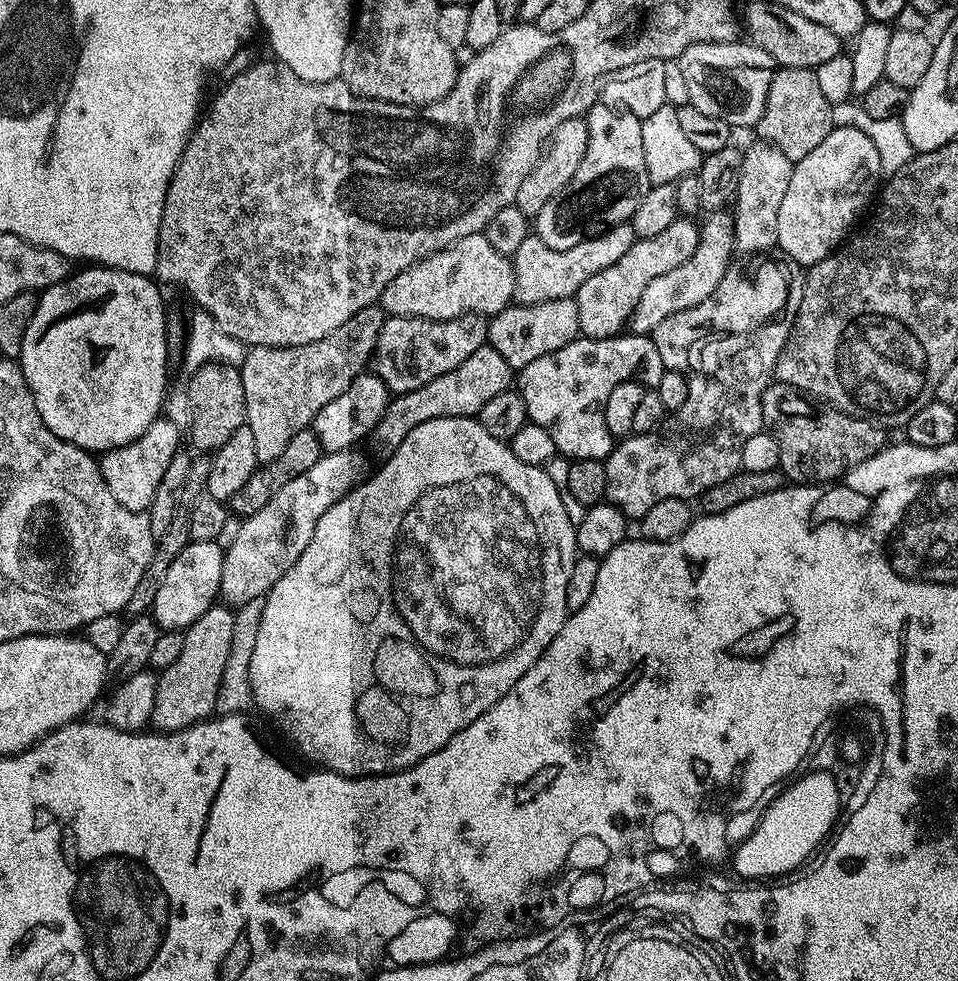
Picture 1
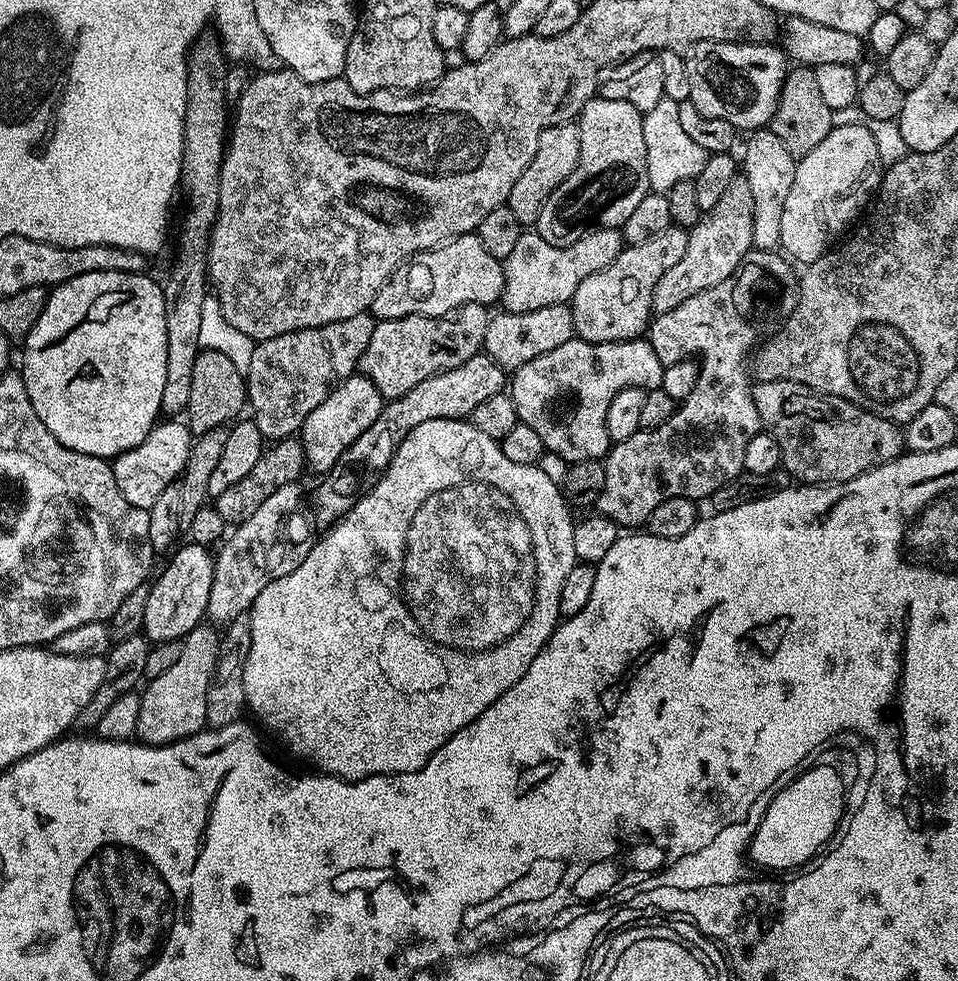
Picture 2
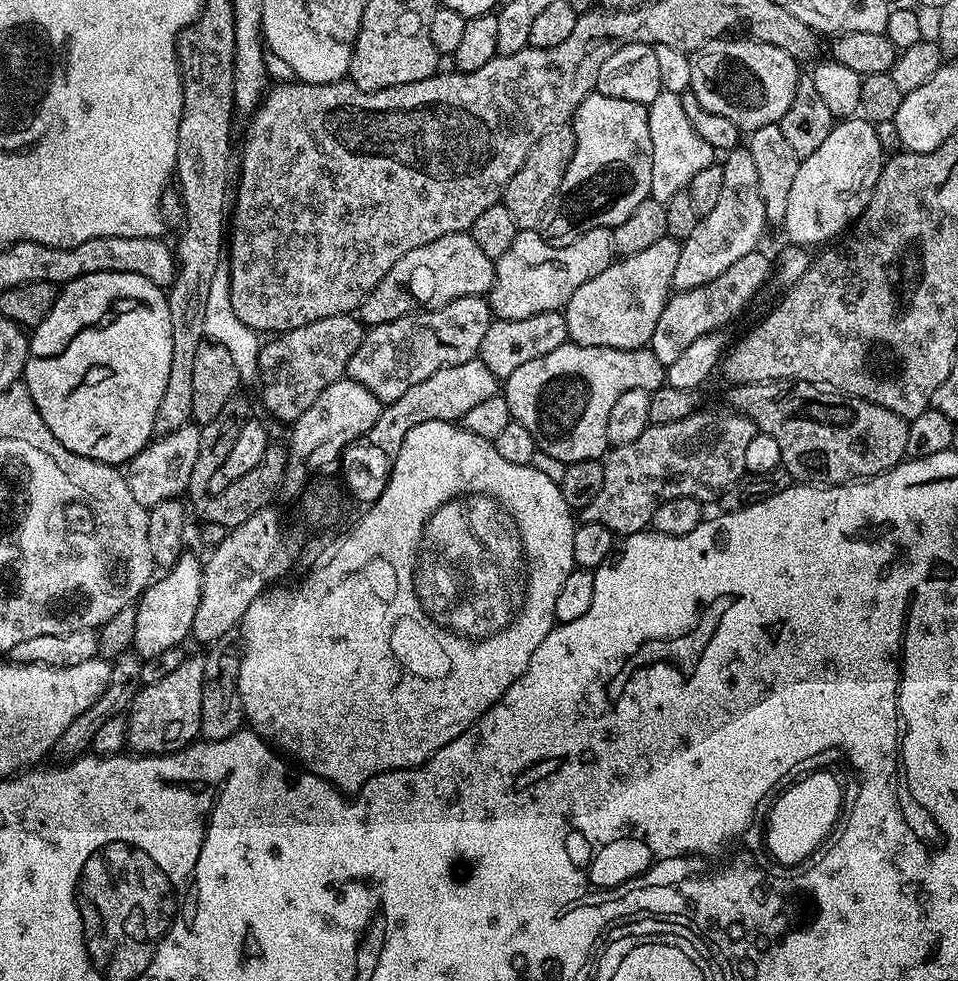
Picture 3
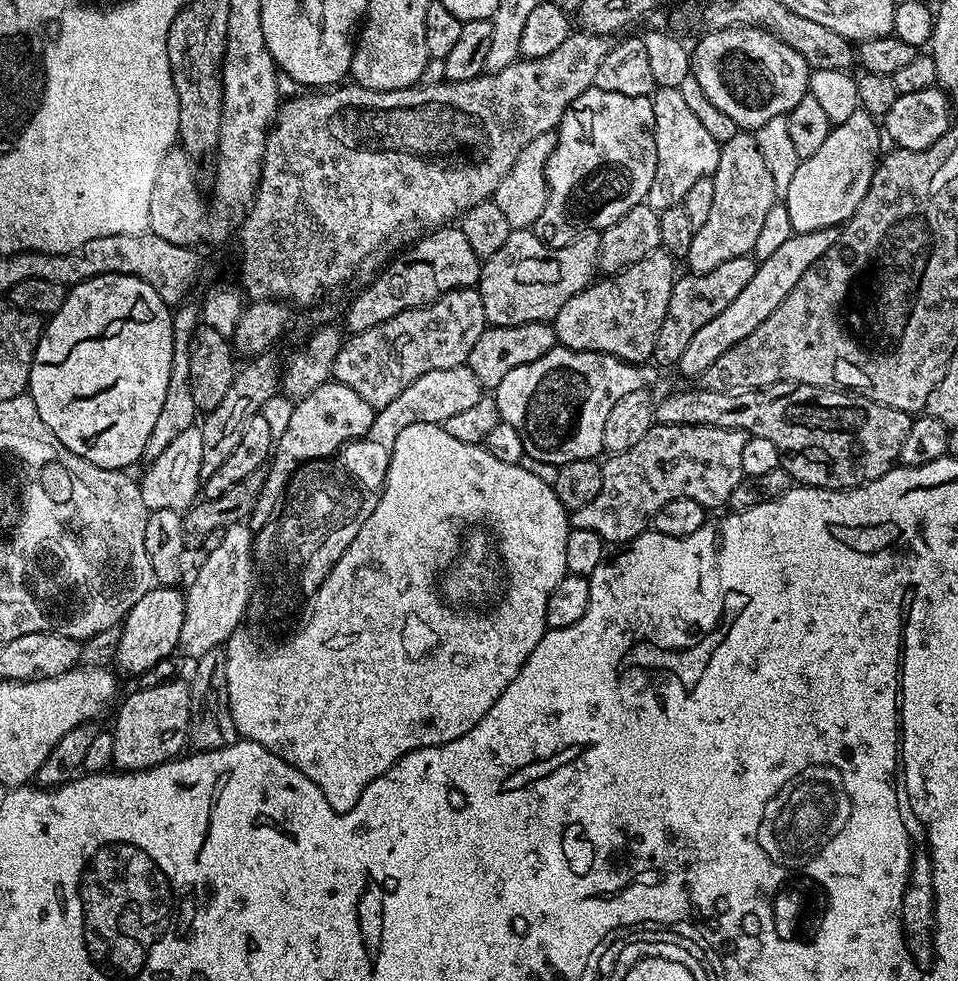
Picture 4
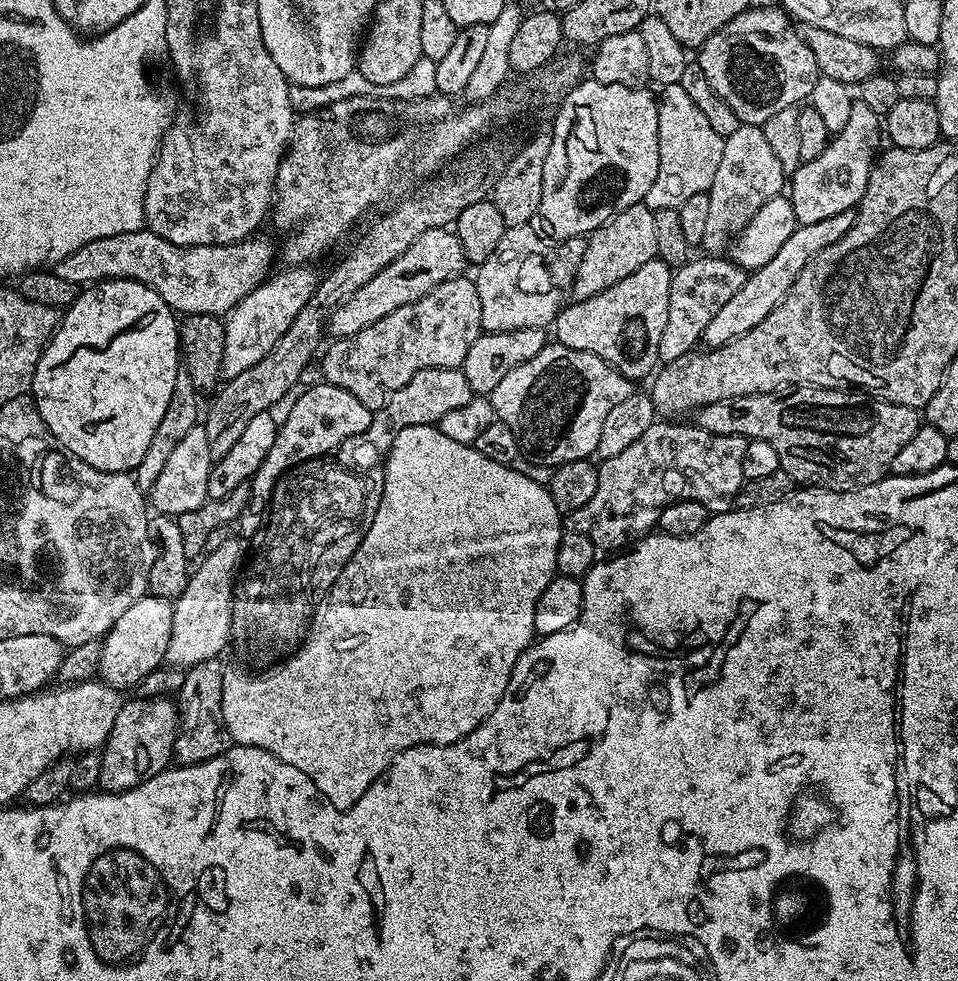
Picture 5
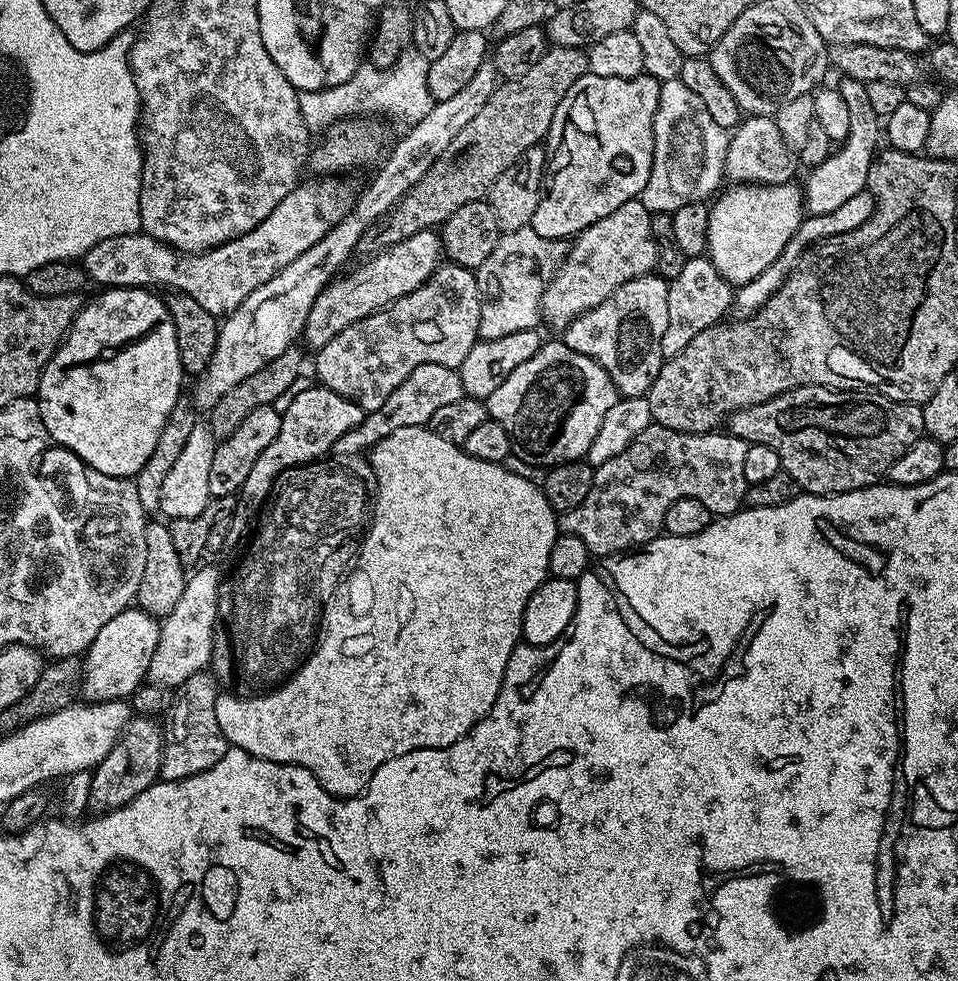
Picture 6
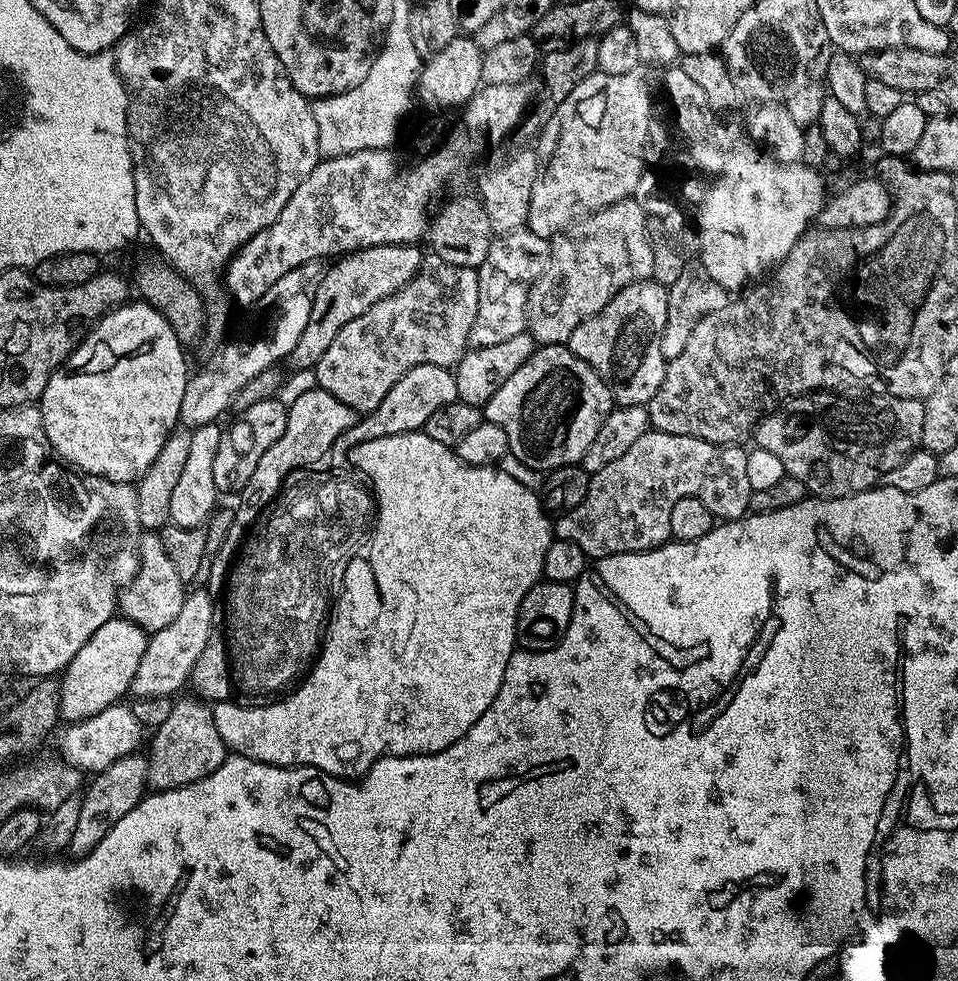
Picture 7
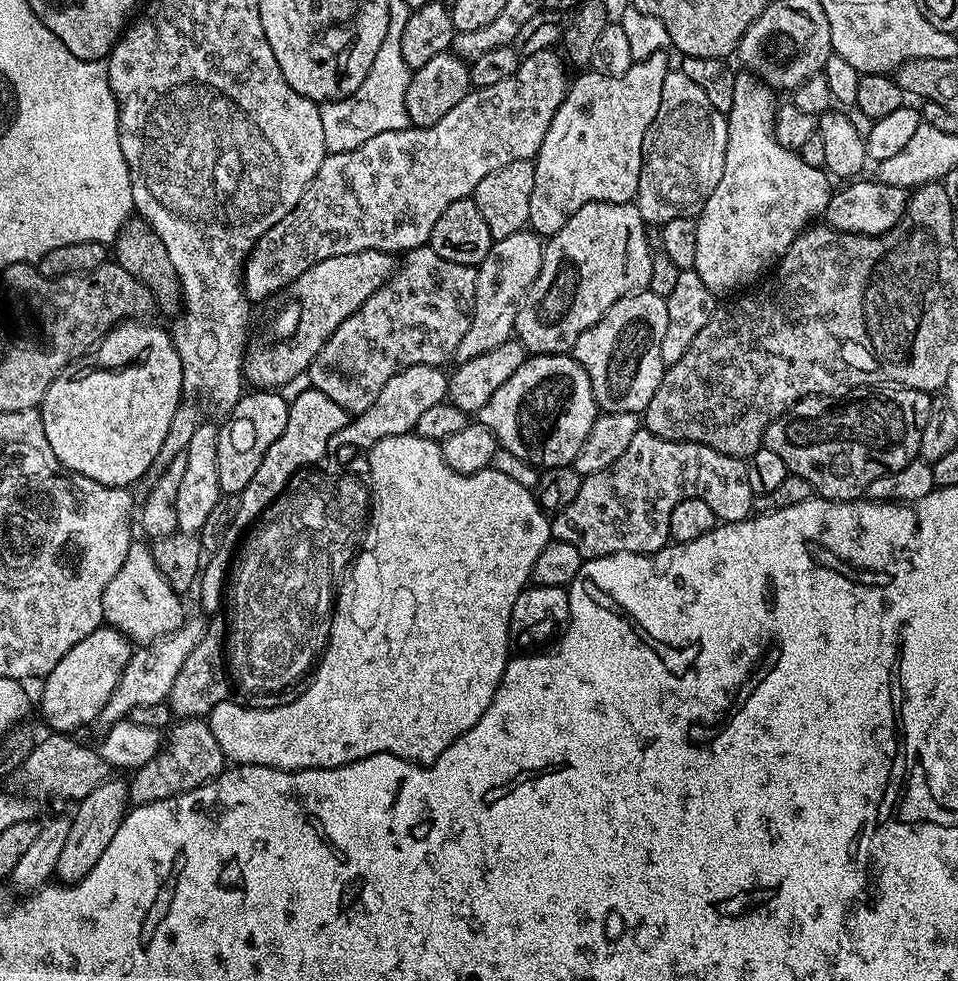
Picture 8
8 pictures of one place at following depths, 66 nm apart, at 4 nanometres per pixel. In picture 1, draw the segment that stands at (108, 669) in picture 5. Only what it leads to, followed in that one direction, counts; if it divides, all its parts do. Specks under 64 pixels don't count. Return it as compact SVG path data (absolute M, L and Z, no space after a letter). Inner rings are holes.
M191 541L184 547L182 554L170 562L170 570L166 570L166 578L162 578L162 586L158 586L158 594L154 594L150 615L162 630L183 630L189 628L220 594L222 578L222 562L224 548L217 541Z

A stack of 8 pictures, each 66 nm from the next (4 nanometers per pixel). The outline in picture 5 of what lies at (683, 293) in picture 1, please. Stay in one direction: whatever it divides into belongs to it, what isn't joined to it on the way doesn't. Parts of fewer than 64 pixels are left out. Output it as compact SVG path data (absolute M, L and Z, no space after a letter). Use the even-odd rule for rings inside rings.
M741 124L734 134L724 137L724 149L722 150L722 162L718 162L718 170L714 174L714 182L708 187L707 194L710 198L710 214L706 221L706 235L701 247L710 254L718 254L731 243L732 237L740 232L750 218L769 200L781 195L786 188L786 173L782 162L774 155L774 149L770 142L766 142L766 134L763 127L758 124Z

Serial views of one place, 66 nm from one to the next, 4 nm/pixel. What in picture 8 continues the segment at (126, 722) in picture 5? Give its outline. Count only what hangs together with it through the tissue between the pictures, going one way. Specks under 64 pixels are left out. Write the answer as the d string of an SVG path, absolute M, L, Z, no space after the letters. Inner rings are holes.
M110 778L102 782L102 786L94 786L94 790L90 790L90 794L86 794L86 798L82 798L75 805L76 813L72 812L70 816L70 834L63 844L54 873L57 881L74 884L90 874L90 870L94 870L95 863L98 858L102 858L106 846L110 846L114 834L118 834L118 826L129 811L128 783L127 779Z

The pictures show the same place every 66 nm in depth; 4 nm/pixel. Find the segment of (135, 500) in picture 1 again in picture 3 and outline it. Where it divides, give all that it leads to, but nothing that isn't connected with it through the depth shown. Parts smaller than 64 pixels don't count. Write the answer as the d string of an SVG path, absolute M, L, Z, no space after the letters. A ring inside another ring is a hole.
M189 422L170 434L153 439L130 461L126 468L130 494L146 509L153 508L163 500L175 500L187 493L190 482L190 470L194 470L194 462L200 449L200 428Z

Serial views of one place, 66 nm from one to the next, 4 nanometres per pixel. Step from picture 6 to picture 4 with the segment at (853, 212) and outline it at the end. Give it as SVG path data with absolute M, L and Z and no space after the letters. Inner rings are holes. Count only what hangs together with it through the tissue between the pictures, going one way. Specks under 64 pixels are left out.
M839 227L797 232L786 238L786 242L782 242L782 246L778 246L778 250L770 254L770 258L759 261L754 270L754 278L750 278L750 282L742 286L738 298L734 298L734 302L730 302L730 306L726 306L722 314L710 318L710 322L706 322L706 326L702 326L698 334L690 338L688 345L679 349L681 374L703 377L705 370L714 366L715 360L722 358L722 354L726 354L730 346L742 342L746 334L758 330L758 326L762 326L762 322L766 322L766 318L770 318L770 314L778 310L782 298L786 298L786 294L794 290L798 278L802 278L802 274L806 274L806 270L810 270L810 266L814 266L814 262L818 262L818 258L822 258L822 254L826 254L826 250L830 250L830 246L834 246L839 237Z

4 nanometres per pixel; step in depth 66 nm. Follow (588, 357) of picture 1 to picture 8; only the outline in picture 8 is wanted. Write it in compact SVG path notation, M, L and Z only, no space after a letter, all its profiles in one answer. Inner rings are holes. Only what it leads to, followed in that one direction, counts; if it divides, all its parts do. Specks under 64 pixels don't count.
M570 354L563 356L529 355L510 379L502 382L498 390L494 390L494 398L482 406L478 413L479 423L485 424L496 436L496 443L504 448L516 460L525 460L528 464L537 464L537 469L567 468L573 463L582 450L582 442L586 442L586 434L590 434L590 426L594 426L598 415L594 390L590 386L590 378L586 370Z

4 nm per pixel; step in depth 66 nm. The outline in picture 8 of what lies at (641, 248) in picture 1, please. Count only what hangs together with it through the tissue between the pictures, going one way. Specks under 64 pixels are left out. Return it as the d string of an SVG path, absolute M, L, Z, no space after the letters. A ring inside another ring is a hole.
M650 291L618 298L590 330L582 330L570 355L584 367L601 413L643 413L664 377L662 338L666 334L666 299Z

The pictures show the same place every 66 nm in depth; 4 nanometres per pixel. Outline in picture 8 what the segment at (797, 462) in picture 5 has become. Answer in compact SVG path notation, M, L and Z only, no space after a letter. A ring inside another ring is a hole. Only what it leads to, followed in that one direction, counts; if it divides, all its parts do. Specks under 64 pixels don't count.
M880 386L875 390L864 390L861 392L864 392L861 396L848 396L845 400L838 401L837 404L832 404L834 402L832 396L807 396L802 398L794 406L787 408L777 420L772 420L770 426L764 432L763 447L774 450L774 454L778 454L778 458L782 458L782 462L786 462L791 475L798 478L806 478L806 482L810 482L813 493L821 500L861 499L865 495L866 489L870 486L870 482L874 482L874 478L882 478L894 470L902 470L902 466L906 466L920 455L922 430L926 430L926 418L930 418L930 410L934 403L933 397L922 390L901 388L899 386Z

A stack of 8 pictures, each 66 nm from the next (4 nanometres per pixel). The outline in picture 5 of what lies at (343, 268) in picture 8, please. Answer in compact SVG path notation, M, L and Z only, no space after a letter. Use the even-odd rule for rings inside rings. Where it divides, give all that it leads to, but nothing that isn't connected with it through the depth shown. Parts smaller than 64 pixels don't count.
M451 227L426 230L410 247L390 266L386 266L370 282L354 294L343 304L337 306L328 316L326 332L332 338L347 338L357 336L366 326L378 322L378 318L386 318L386 314L394 314L402 306L410 302L418 302L434 286L438 286L443 280L449 280L451 276L459 276L465 271L466 261L462 244L458 242L455 231Z

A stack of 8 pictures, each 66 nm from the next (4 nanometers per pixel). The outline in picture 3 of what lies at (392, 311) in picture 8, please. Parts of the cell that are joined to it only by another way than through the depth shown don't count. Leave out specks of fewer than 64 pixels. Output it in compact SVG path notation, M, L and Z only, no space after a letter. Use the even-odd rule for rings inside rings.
M463 296L451 300L449 304L443 304L441 308L417 310L411 316L403 316L385 324L373 324L365 331L362 346L354 350L354 358L350 358L347 379L358 382L358 386L366 386L370 394L379 398L381 405L392 404L398 398L402 398L402 394L406 394L410 386L426 382L430 374L477 359L482 346L482 337L485 336L486 330L490 330L493 319L492 309L488 307L484 296Z

